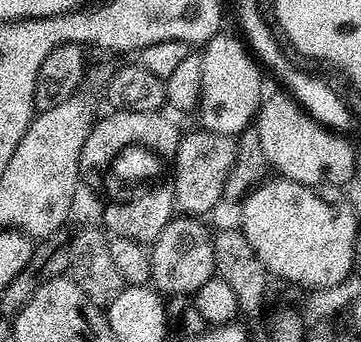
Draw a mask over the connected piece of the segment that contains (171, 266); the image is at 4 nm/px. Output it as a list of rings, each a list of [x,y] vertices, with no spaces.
[[[187,215],[176,216],[150,246],[150,284],[160,294],[193,295],[198,289],[205,287],[211,277],[216,276],[213,233],[199,221],[202,220],[192,219]]]

